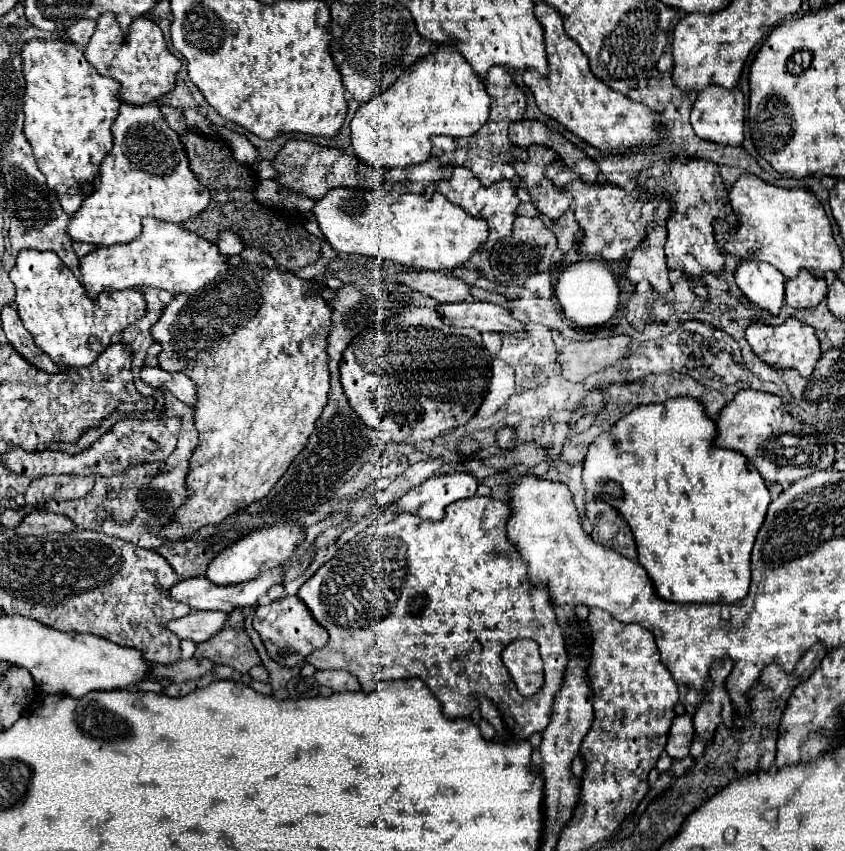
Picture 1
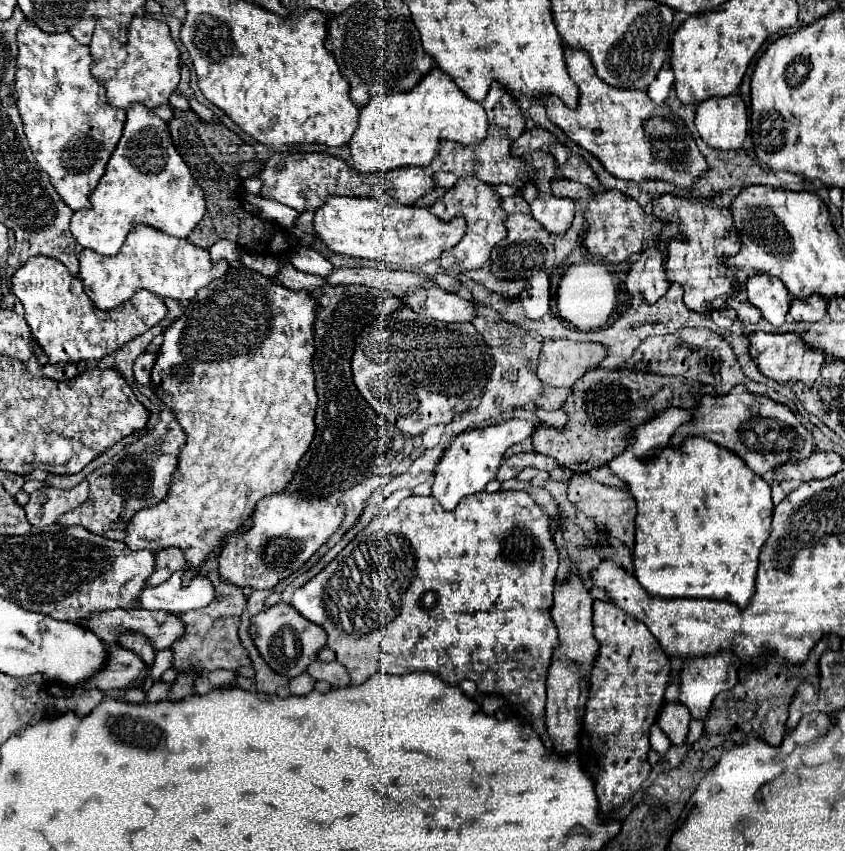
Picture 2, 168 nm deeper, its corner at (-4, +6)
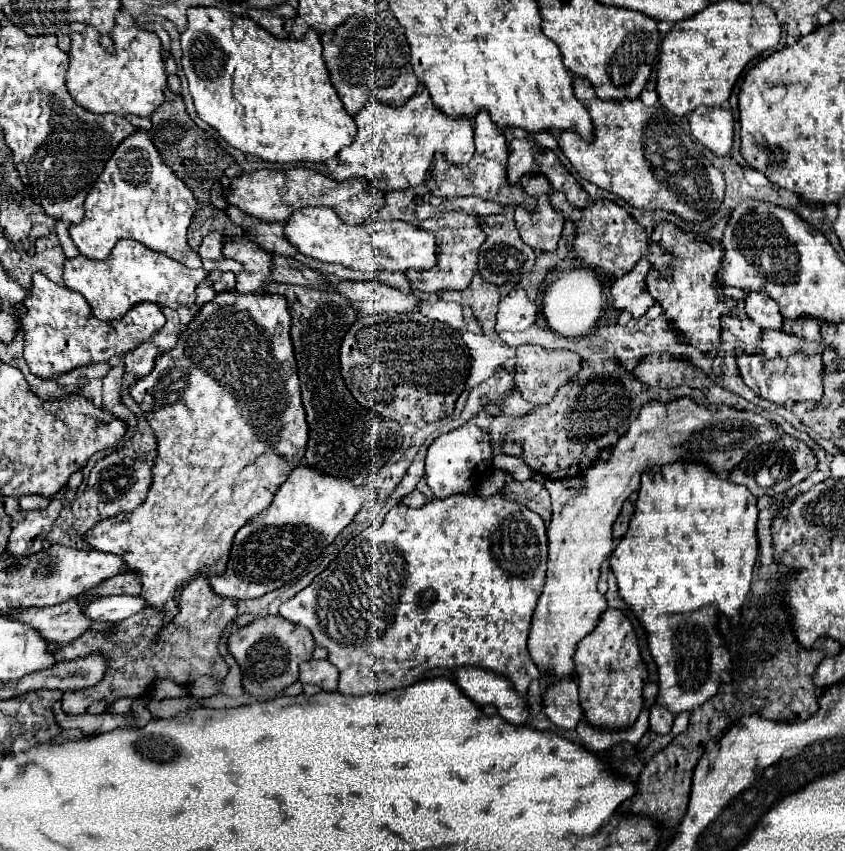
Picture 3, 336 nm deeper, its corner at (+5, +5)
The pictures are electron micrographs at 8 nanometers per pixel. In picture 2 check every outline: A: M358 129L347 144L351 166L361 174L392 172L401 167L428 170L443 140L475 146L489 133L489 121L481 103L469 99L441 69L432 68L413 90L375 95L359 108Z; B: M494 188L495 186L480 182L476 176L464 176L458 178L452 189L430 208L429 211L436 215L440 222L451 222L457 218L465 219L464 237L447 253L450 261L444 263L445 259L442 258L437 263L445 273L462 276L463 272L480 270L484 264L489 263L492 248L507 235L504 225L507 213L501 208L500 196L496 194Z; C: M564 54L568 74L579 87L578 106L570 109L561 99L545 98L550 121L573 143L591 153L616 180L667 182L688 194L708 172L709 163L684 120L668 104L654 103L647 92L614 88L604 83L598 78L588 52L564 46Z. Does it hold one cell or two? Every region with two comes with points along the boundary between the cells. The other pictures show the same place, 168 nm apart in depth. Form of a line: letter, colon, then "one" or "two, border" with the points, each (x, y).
A: one
B: one
C: one

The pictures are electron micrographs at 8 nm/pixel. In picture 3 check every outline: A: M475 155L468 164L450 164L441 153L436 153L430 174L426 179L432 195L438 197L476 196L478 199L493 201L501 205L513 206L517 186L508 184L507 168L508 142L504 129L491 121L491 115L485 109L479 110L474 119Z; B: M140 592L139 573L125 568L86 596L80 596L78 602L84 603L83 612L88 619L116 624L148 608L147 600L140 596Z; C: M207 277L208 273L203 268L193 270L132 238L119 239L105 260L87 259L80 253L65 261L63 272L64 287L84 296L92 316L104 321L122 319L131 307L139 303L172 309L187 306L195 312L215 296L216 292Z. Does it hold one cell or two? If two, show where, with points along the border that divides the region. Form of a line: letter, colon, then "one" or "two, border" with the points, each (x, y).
A: one
B: two, border (139, 596), (128, 594), (102, 595), (96, 596), (84, 603)
C: two, border (206, 280), (201, 281), (196, 286), (195, 300), (192, 308)

